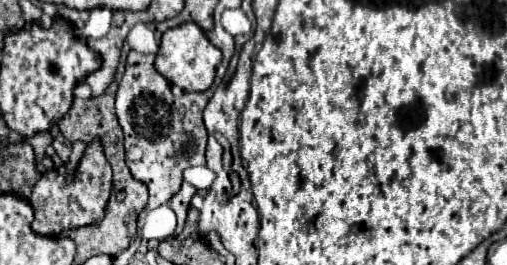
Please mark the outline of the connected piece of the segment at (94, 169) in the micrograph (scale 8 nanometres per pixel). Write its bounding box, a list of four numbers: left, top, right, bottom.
[29,141,111,237]

